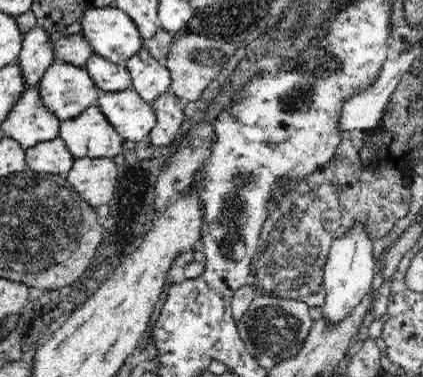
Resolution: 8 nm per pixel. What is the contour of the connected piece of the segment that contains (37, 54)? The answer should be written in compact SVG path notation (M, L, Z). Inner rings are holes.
M36 26L23 34L22 49L18 55L18 65L21 66L23 79L27 88L38 85L44 73L56 61L54 44L48 32Z

